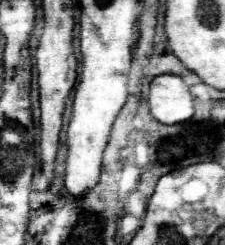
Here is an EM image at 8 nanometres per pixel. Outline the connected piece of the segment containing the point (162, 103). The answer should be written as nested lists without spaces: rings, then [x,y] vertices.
[[[158,75],[150,83],[148,95],[150,111],[156,121],[164,125],[176,125],[190,121],[194,115],[194,103],[190,89],[178,75]]]

